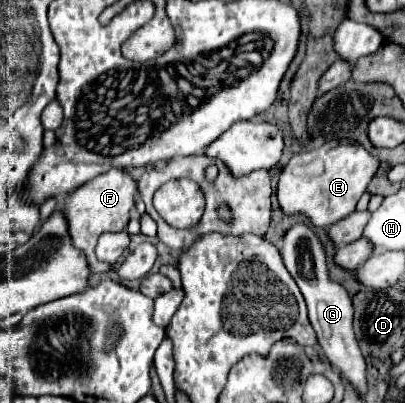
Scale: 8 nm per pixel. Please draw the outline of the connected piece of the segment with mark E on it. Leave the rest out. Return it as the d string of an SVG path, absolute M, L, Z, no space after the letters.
M357 141L327 143L309 153L297 153L291 157L279 177L279 207L289 215L303 215L303 219L311 225L331 227L355 211L357 201L367 191L367 185L371 183L371 177L377 173L377 169L379 159L367 153Z

